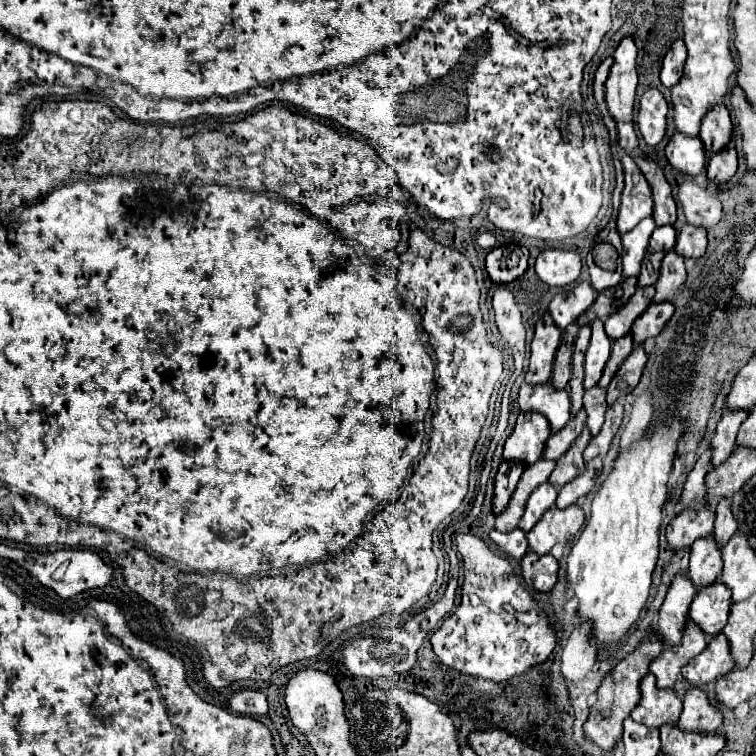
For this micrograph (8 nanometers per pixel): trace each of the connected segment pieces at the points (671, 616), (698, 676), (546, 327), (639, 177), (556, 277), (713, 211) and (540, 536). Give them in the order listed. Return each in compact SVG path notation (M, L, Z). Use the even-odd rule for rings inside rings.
M676 574L660 608L658 624L654 626L664 642L668 644L680 642L694 594L696 594L696 586L692 584L692 580L686 574Z
M720 632L716 638L708 642L708 646L688 662L688 666L682 668L682 676L698 686L698 684L708 684L718 680L720 676L728 674L732 668L736 668L730 648L728 648L728 638Z
M546 312L540 322L536 322L536 334L532 340L532 354L530 354L530 366L526 372L528 384L544 384L552 376L552 362L560 344L560 328L556 328L556 322Z
M628 154L622 156L622 166L624 166L626 186L622 190L622 204L618 212L618 230L620 234L626 234L644 216L652 214L654 202L644 174L640 172L640 168L636 168L636 162Z
M544 250L536 258L536 274L548 286L566 286L580 276L580 256L572 250Z
M686 178L680 184L678 198L682 202L686 220L690 224L702 226L706 230L710 230L712 226L718 224L718 220L722 216L722 204L720 204L718 196L710 196L710 192L706 188L702 188L698 184L698 180Z
M578 504L564 510L552 506L542 520L526 534L530 550L536 554L548 554L556 542L570 542L584 526L584 512Z

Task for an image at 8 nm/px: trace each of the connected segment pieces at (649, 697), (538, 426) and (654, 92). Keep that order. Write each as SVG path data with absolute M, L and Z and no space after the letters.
M650 672L640 682L642 698L630 716L650 728L676 724L682 712L682 700L672 692L672 688L658 688L656 678Z
M520 412L518 422L504 444L504 458L534 464L542 458L550 434L548 420L544 420L540 412Z
M648 88L640 98L638 110L638 128L646 140L646 144L656 146L666 132L666 114L668 104L658 88Z

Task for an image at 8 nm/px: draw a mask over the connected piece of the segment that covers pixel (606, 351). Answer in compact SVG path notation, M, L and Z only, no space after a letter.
M594 320L592 322L592 338L590 338L590 346L586 350L586 362L584 362L584 372L586 372L584 388L592 388L600 380L602 370L610 356L610 348L612 348L612 342L608 340L608 336L604 332L602 320Z

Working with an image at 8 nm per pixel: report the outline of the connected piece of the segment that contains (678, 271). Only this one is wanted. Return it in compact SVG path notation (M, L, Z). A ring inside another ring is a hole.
M668 250L668 254L662 260L660 266L660 278L656 282L656 294L654 302L664 302L672 300L674 292L686 282L686 268L684 268L684 258L676 254L674 250Z

